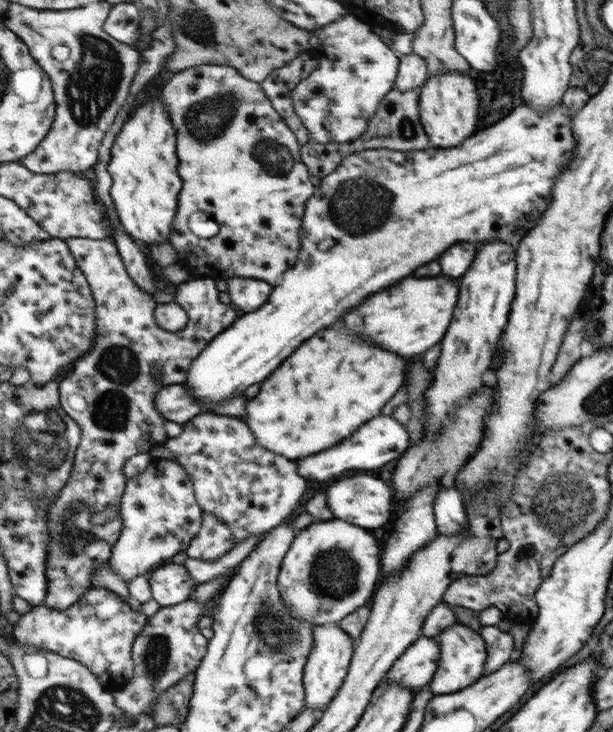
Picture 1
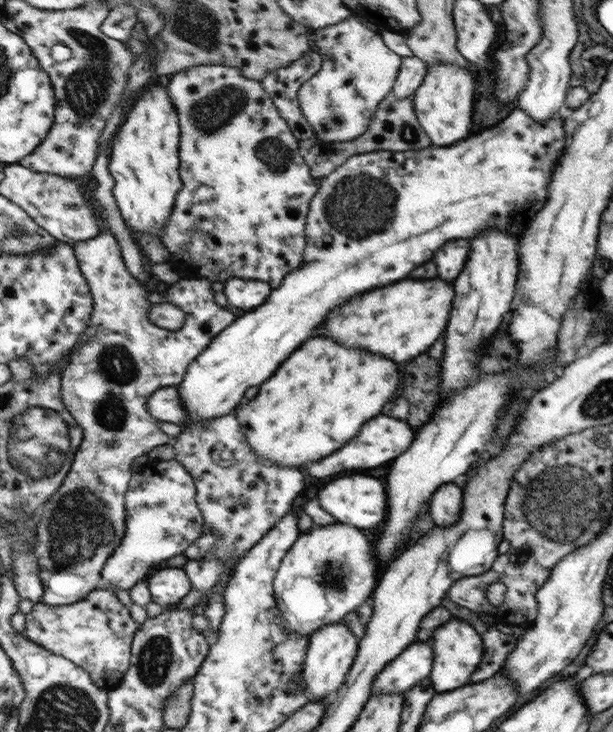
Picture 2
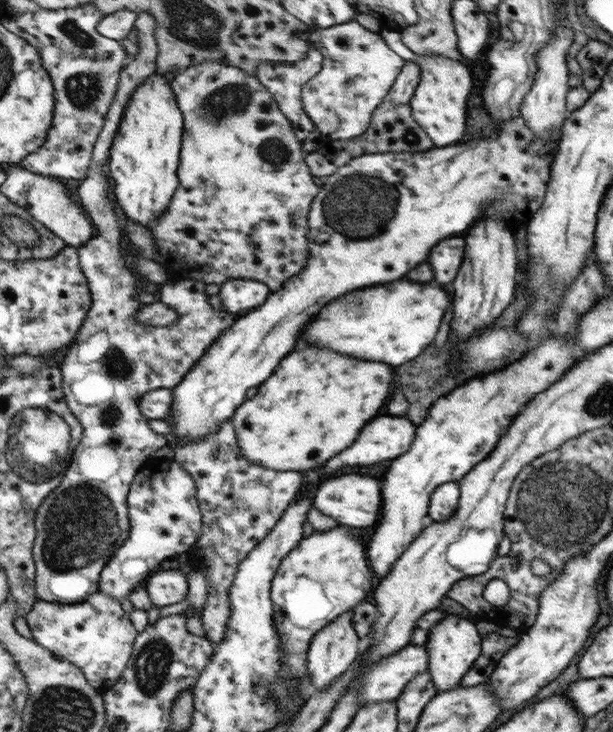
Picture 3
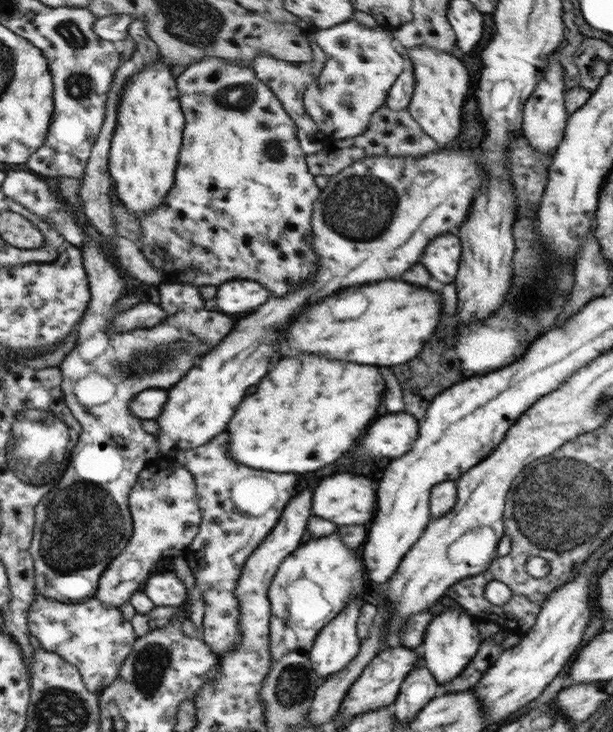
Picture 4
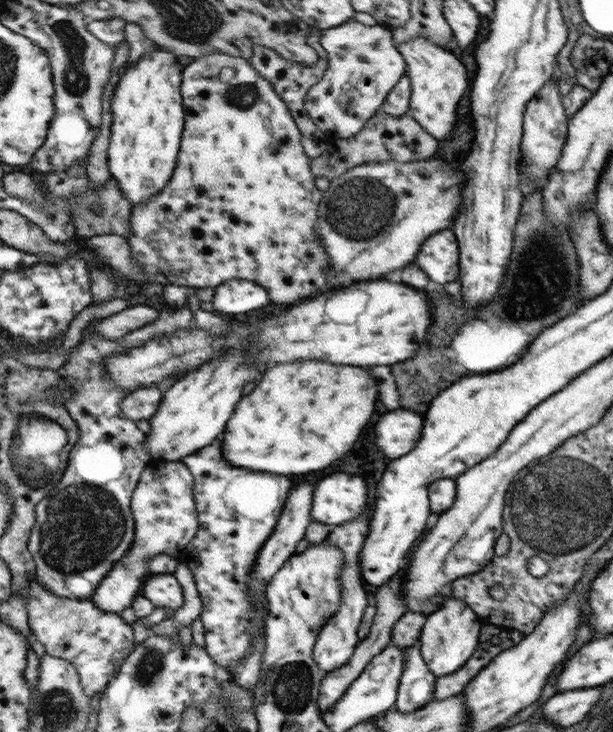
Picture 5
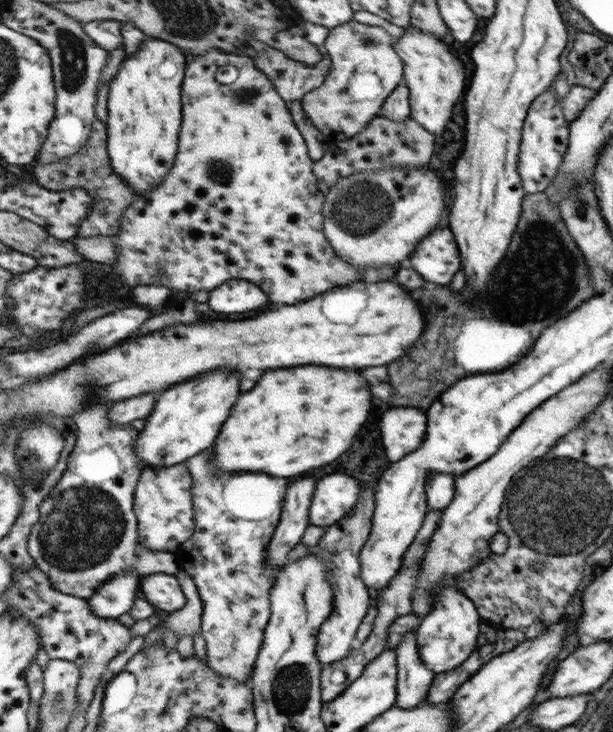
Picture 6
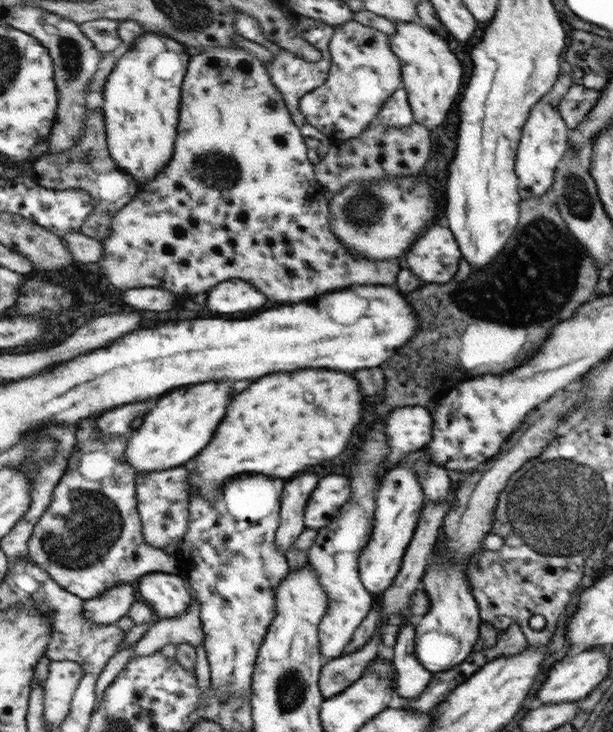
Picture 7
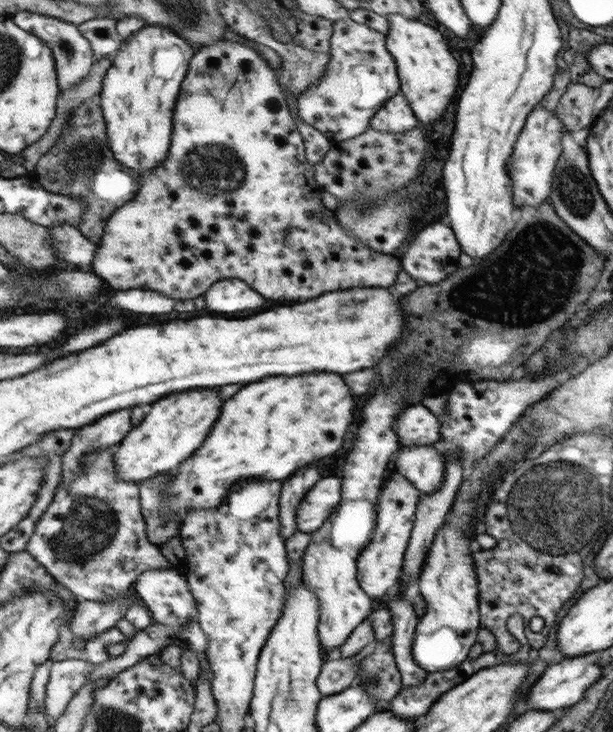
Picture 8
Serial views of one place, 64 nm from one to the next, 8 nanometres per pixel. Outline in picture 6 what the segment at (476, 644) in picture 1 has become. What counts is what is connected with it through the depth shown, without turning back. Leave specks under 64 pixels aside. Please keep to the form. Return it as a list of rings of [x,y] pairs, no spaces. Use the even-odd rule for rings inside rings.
[[[454,578],[440,579],[431,592],[434,593],[434,601],[431,603],[434,607],[420,617],[420,623],[413,634],[421,662],[437,676],[441,672],[457,668],[472,654],[471,648],[475,648],[479,634],[479,618],[473,602],[465,594],[461,594]]]

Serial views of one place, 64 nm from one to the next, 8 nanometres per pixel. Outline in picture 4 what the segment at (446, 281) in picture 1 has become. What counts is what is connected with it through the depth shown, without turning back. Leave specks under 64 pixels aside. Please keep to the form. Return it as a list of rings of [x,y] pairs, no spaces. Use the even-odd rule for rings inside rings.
[[[403,280],[353,286],[353,290],[343,290],[333,298],[325,298],[325,302],[317,302],[317,306],[309,306],[309,314],[301,314],[301,322],[289,334],[283,358],[313,352],[361,364],[403,364],[421,354],[437,326],[439,312],[441,296],[437,292],[415,288]]]

